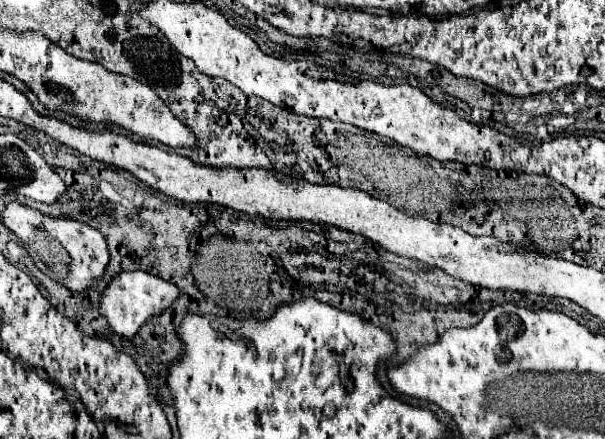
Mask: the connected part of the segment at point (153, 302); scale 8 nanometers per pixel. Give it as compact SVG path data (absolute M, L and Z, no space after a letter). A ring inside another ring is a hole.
M145 271L119 273L117 277L113 277L113 281L107 285L101 297L101 313L105 315L113 331L131 339L137 335L139 327L143 327L149 317L161 315L161 311L169 309L173 305L173 299L177 299L177 295L181 293L175 283L169 283L151 273L145 273Z

